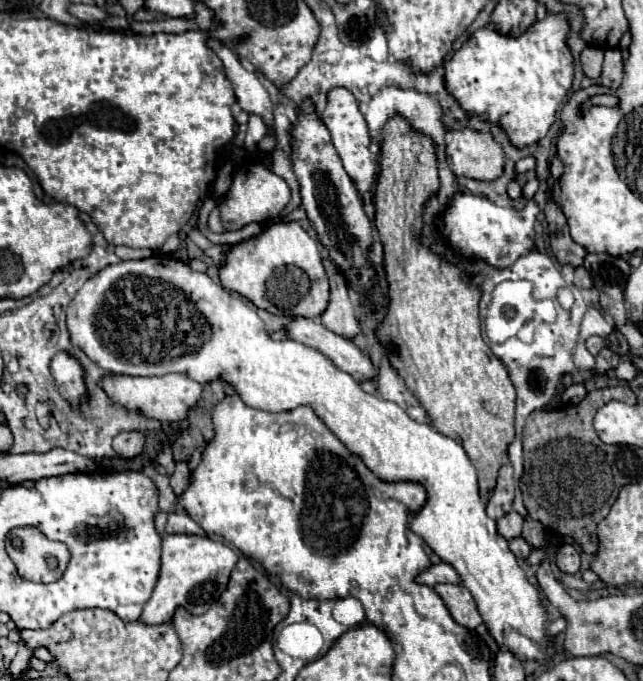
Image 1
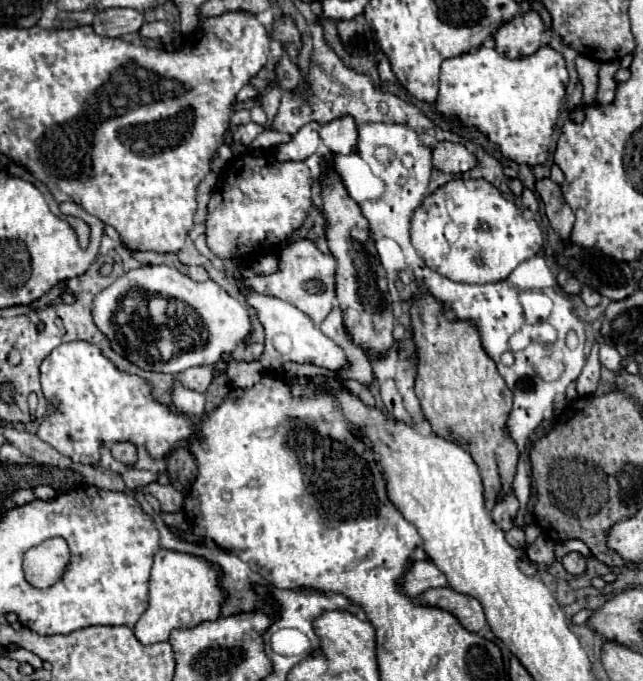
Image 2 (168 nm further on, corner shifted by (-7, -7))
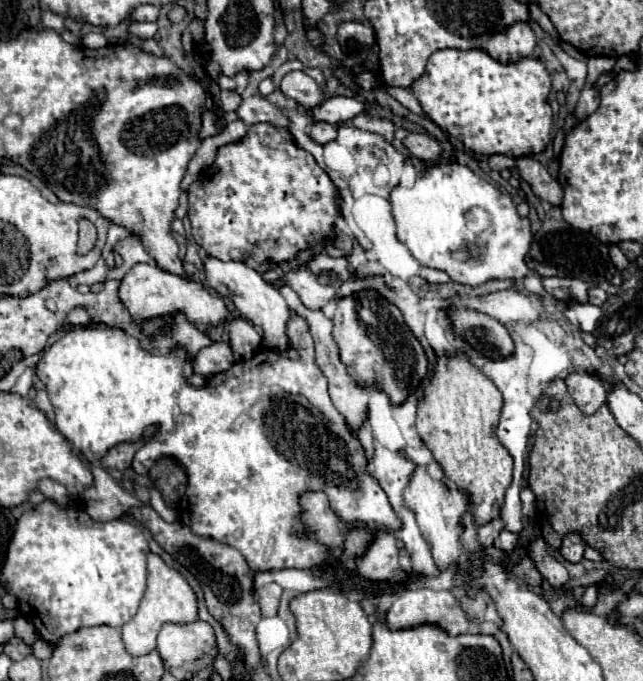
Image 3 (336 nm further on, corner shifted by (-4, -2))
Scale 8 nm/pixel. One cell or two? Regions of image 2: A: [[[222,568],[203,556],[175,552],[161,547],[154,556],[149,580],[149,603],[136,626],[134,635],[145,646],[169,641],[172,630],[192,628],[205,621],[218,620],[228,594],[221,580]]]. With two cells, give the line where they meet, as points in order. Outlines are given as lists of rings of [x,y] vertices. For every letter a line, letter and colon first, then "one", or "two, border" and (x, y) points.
A: one

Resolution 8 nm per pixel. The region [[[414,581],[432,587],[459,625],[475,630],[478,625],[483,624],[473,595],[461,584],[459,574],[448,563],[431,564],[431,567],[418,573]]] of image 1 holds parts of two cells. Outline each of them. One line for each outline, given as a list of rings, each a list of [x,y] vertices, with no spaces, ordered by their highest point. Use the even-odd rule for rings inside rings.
[[[445,562],[431,564],[431,567],[418,573],[414,581],[432,588],[438,584],[461,584],[457,571]]]
[[[438,584],[432,588],[447,607],[451,617],[466,629],[475,630],[483,624],[473,595],[463,584]]]

